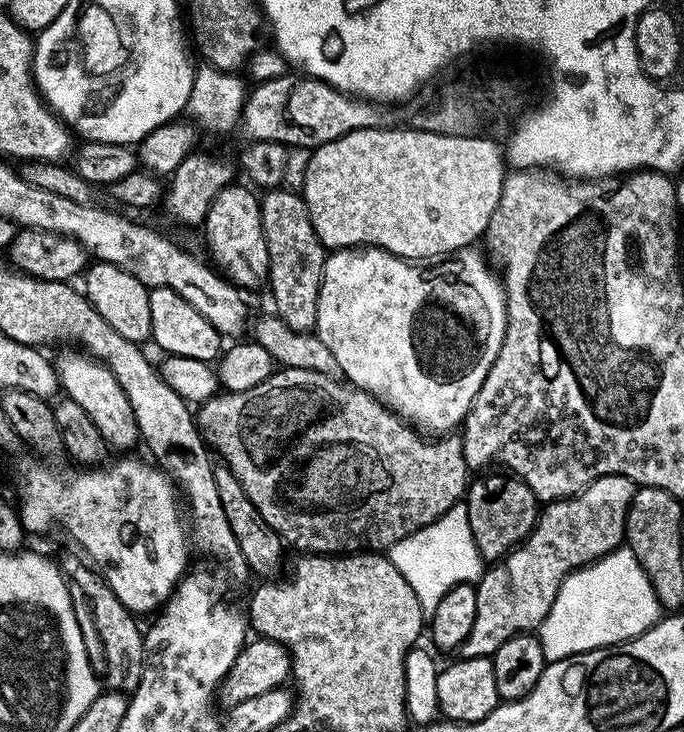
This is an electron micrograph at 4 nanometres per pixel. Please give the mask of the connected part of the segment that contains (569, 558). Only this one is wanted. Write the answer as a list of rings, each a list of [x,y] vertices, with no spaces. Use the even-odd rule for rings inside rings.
[[[603,476],[590,482],[590,486],[582,489],[577,496],[545,503],[537,515],[532,533],[524,539],[523,544],[509,552],[495,566],[489,567],[475,585],[478,610],[474,614],[474,630],[470,630],[468,637],[460,644],[459,655],[466,660],[479,656],[491,658],[498,646],[506,642],[506,638],[514,638],[519,632],[539,629],[546,614],[550,614],[550,606],[554,606],[554,598],[566,577],[587,564],[600,560],[606,553],[613,552],[625,543],[626,514],[630,510],[630,502],[637,487],[633,480],[625,476]]]

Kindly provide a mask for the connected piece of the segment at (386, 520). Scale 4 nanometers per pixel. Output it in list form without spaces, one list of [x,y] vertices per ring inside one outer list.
[[[280,368],[262,382],[258,382],[258,386],[250,386],[250,390],[221,391],[195,409],[194,419],[205,444],[215,455],[217,452],[224,459],[221,461],[232,471],[242,490],[246,490],[246,498],[250,498],[250,502],[258,506],[258,514],[266,518],[268,525],[279,534],[285,545],[292,547],[293,544],[294,547],[300,548],[296,550],[304,554],[383,553],[400,539],[422,530],[427,524],[442,518],[452,506],[461,503],[465,499],[470,483],[470,469],[464,457],[464,441],[459,435],[425,438],[411,423],[405,422],[391,408],[380,403],[375,396],[363,392],[361,388],[343,379],[318,374],[314,370]]]

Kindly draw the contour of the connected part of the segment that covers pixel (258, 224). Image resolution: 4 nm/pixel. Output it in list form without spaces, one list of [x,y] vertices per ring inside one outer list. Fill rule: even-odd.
[[[229,186],[223,188],[214,199],[208,211],[208,217],[204,219],[202,231],[208,239],[208,252],[212,255],[211,263],[229,281],[240,290],[245,288],[256,288],[265,283],[268,278],[268,255],[266,254],[266,238],[262,230],[262,222],[260,221],[260,201],[257,193],[251,187],[236,188],[237,186]]]

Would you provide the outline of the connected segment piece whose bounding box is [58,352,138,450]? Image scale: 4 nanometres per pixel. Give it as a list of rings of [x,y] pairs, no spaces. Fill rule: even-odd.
[[[68,352],[61,358],[60,364],[58,360],[58,375],[63,395],[67,399],[78,402],[78,406],[82,406],[82,410],[86,410],[86,414],[90,414],[94,426],[98,426],[98,430],[102,430],[102,438],[107,442],[109,449],[134,447],[135,444],[138,444],[134,410],[130,410],[130,401],[127,400],[126,394],[122,394],[122,386],[118,386],[114,374],[110,374],[110,370],[104,364],[99,364],[97,360],[93,360],[87,354],[79,355],[75,356],[74,353]]]

